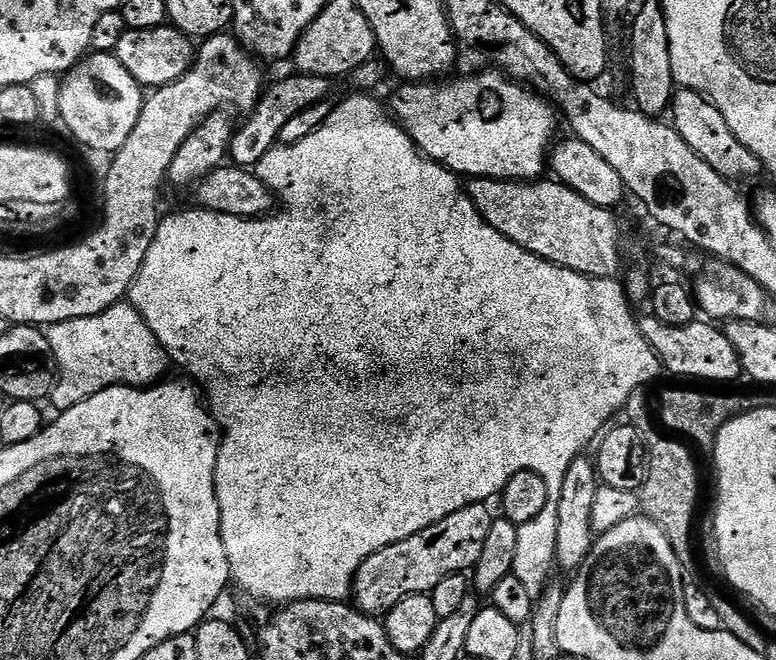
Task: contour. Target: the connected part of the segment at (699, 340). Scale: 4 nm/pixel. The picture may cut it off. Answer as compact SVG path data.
M645 315L644 320L639 321L640 333L650 342L650 346L656 352L656 357L660 359L665 373L673 372L676 376L689 376L689 381L704 382L700 380L717 380L717 385L728 386L731 380L741 379L742 369L740 359L734 350L725 331L720 332L715 323L697 322L686 326L666 326L656 316Z

